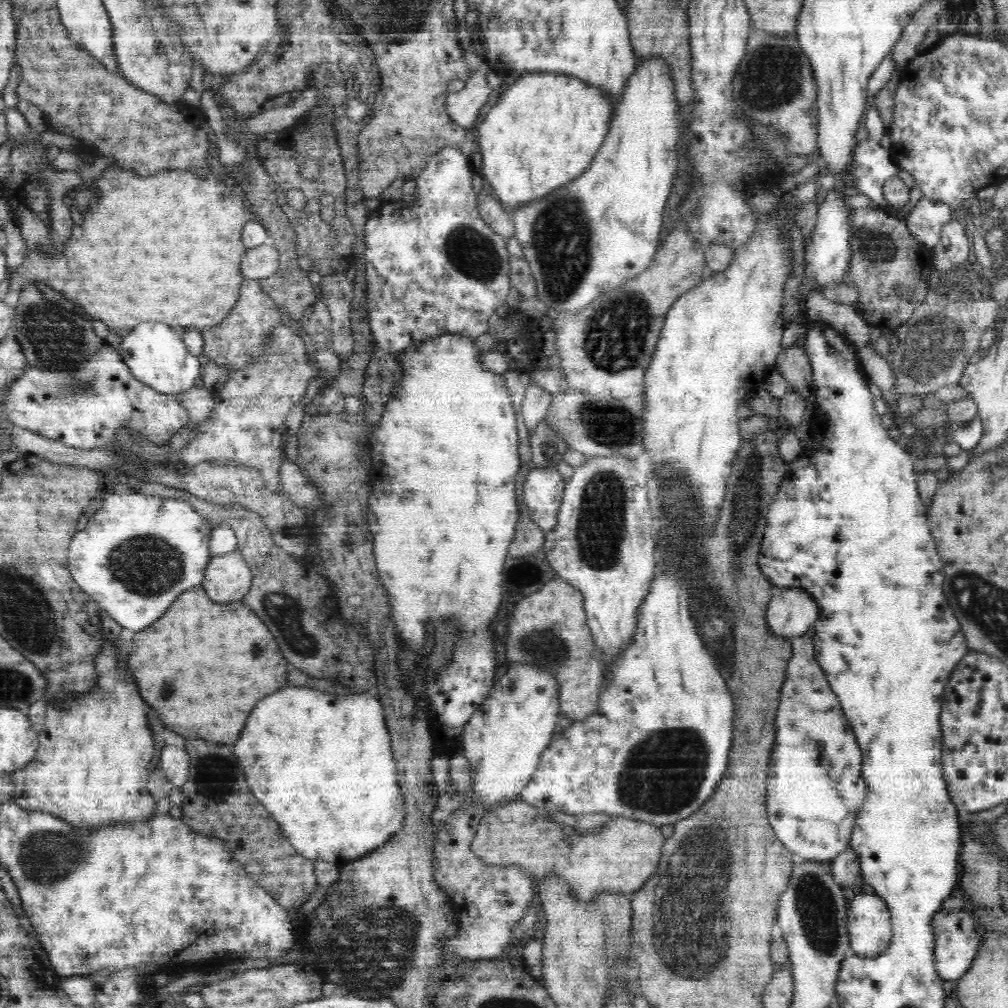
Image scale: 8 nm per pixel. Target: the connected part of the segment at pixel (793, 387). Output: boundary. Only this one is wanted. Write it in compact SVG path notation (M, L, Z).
M793 344L791 348L781 350L774 368L786 381L788 390L797 392L804 401L815 390L810 361L802 344L801 347Z

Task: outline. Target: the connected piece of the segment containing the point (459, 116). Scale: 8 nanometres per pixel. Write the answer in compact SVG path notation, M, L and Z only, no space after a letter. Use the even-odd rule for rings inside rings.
M482 63L466 81L462 90L450 93L446 99L446 111L453 122L463 128L474 128L480 110L488 102L492 87L486 79L490 71L488 63Z

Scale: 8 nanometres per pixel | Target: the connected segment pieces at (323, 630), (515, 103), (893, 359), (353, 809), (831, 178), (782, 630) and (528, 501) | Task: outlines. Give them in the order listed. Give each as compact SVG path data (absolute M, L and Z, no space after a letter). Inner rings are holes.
M142 484L142 494L158 494L164 498L183 498L195 507L207 521L210 527L216 528L220 524L227 524L233 528L237 538L237 550L243 554L243 559L251 567L253 583L249 592L242 598L244 604L256 610L260 614L260 620L272 630L272 636L276 638L284 658L293 668L308 670L308 674L320 674L320 678L332 678L332 682L339 684L340 688L350 688L353 691L371 690L376 692L378 678L374 674L374 661L376 649L372 644L372 634L363 630L361 622L357 620L344 620L343 612L340 612L339 599L336 598L336 587L324 575L316 570L315 566L306 563L302 558L293 557L286 553L280 542L272 537L272 530L267 527L263 518L242 505L219 505L206 502L186 491L173 489L164 484Z
M548 71L524 73L504 88L498 103L478 126L477 142L482 154L482 169L477 174L490 184L491 195L509 212L516 210L521 203L544 198L552 190L578 179L592 165L608 135L612 111L612 99L608 99L608 95L604 95L599 87L591 86L583 79Z
M931 287L925 299L914 309L913 315L894 331L889 346L890 365L895 378L895 392L901 394L917 394L920 398L929 393L935 393L940 388L956 390L958 382L963 376L964 369L973 359L980 354L980 337L990 326L996 322L996 314L1002 306L995 299L980 297L966 299L963 303L948 300Z
M289 686L282 688L282 692L270 694L268 698L260 700L252 714L248 716L248 722L240 734L240 738L234 744L234 756L243 769L246 782L251 787L256 800L264 805L264 808L275 819L283 835L289 844L294 847L296 853L308 860L325 860L339 864L341 867L350 861L360 859L370 852L382 846L403 824L403 795L399 791L398 774L396 774L394 754L391 749L391 734L388 732L387 723L384 721L383 703L372 698L370 694L360 696L334 696L334 693L322 694L316 692L315 687Z
M869 105L867 112L865 113L864 126L869 133L869 139L866 142L857 142L856 148L854 148L853 166L851 170L844 176L828 174L828 176L819 176L814 180L816 184L817 192L820 190L830 190L836 188L855 188L860 191L860 194L872 198L881 208L890 209L889 202L884 198L883 186L884 182L889 178L897 175L898 168L894 159L891 157L890 150L883 149L880 146L880 141L884 138L884 135L888 134L888 128L882 121L880 112Z
M800 587L774 591L766 614L771 633L780 636L786 644L806 634L819 617L820 608L816 600Z
M533 467L524 482L523 502L529 517L546 533L557 523L566 480L556 467Z

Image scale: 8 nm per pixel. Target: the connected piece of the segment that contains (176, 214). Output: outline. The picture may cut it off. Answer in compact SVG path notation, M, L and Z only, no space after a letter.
M109 167L100 177L95 178L89 183L98 192L100 192L100 202L98 206L90 212L90 216L84 218L84 224L78 228L72 230L72 238L70 242L64 246L64 252L56 254L56 258L46 258L44 254L40 252L31 252L27 254L26 258L22 261L22 264L17 267L12 274L8 277L9 291L7 292L6 300L8 304L14 306L18 302L18 296L24 286L30 286L30 284L39 282L46 282L48 286L62 292L70 302L78 304L84 312L88 312L92 318L96 320L102 320L104 324L110 326L110 330L118 336L125 337L130 334L130 330L134 326L138 326L140 322L146 322L146 320L156 320L156 322L164 322L172 328L176 326L182 326L182 328L196 329L198 331L204 331L208 328L216 326L222 322L232 310L232 307L239 300L241 293L241 286L244 282L242 269L242 256L246 252L247 248L242 243L242 232L244 225L247 223L246 218L246 204L244 199L241 199L238 194L234 193L231 185L226 185L223 177L219 180L219 176L212 176L212 178L197 178L197 174L188 174L188 172L180 172L180 170L168 170L164 174L148 175L148 178L144 176L138 176L138 174L132 174L131 170L124 170L121 168Z

